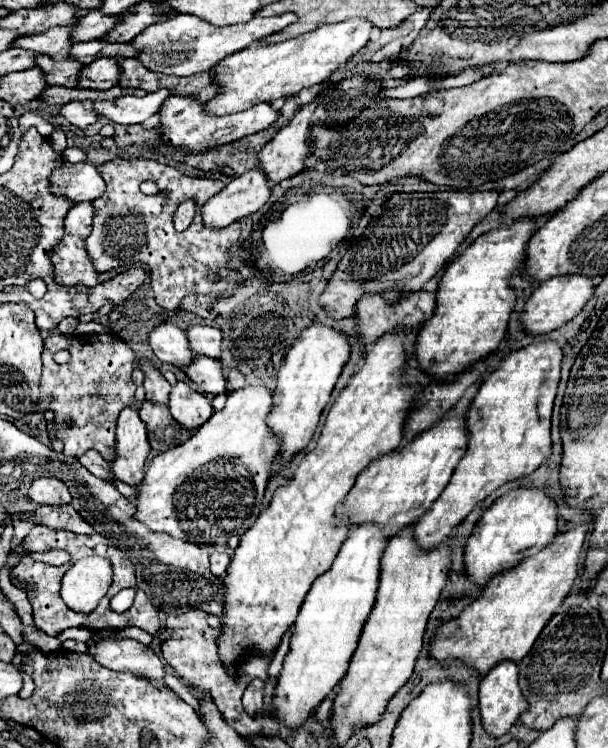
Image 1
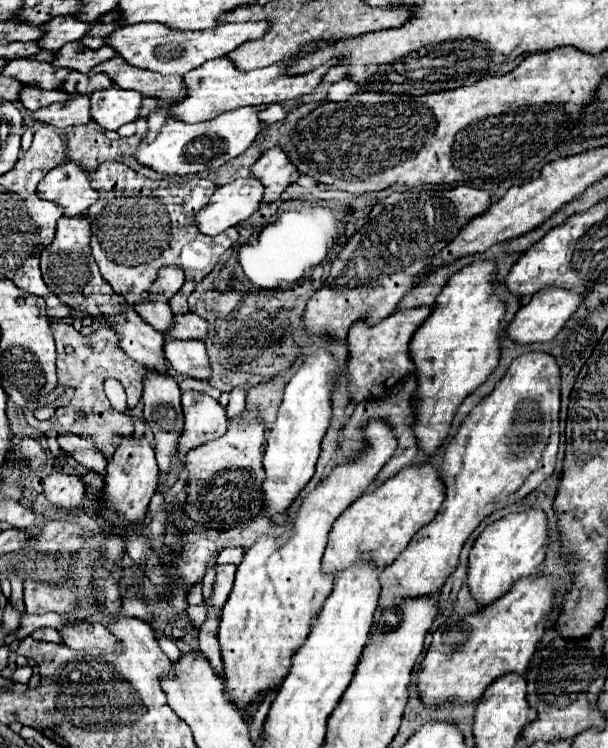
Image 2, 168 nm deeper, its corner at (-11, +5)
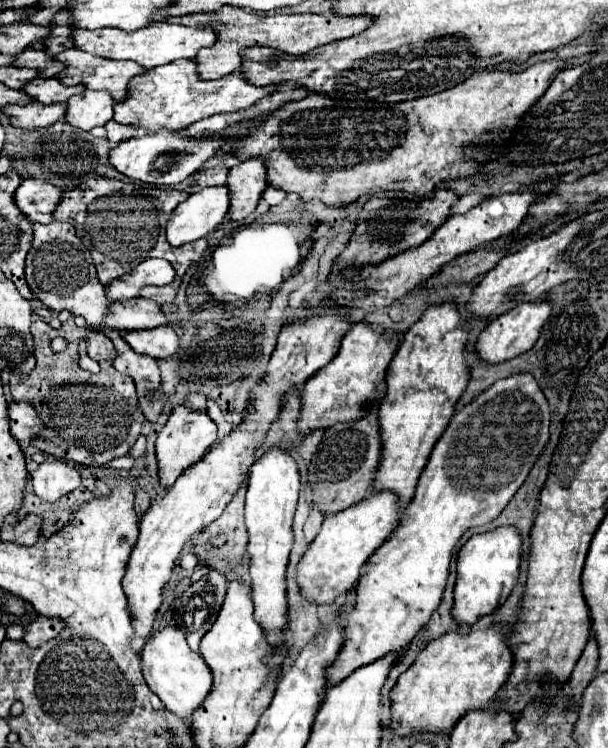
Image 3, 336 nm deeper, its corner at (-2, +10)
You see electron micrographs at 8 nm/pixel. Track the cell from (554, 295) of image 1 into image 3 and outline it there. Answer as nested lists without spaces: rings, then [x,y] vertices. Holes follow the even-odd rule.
[[[534,300],[534,302],[518,304],[510,312],[502,314],[502,316],[496,316],[494,320],[490,320],[486,330],[478,336],[478,342],[476,342],[478,354],[490,364],[496,364],[496,362],[502,362],[502,360],[510,360],[510,358],[514,358],[518,354],[524,354],[538,340],[540,330],[544,326],[544,322],[548,320],[550,312],[552,312],[552,306],[550,306],[548,300]]]

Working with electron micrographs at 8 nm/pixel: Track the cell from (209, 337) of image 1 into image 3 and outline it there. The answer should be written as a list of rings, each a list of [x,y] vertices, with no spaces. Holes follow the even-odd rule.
[[[136,298],[134,302],[114,302],[114,314],[106,318],[106,324],[116,330],[148,330],[166,326],[168,318],[154,300]]]

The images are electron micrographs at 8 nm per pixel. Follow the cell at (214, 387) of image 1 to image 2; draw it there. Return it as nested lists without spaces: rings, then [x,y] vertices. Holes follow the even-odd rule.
[[[167,341],[163,345],[167,355],[167,365],[173,367],[179,375],[195,377],[195,379],[209,379],[209,359],[203,341]]]

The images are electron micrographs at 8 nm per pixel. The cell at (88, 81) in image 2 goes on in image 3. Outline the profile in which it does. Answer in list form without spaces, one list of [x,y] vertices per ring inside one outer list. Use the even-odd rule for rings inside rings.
[[[34,78],[30,86],[24,86],[24,90],[38,102],[54,104],[54,102],[66,102],[74,94],[82,94],[86,86],[64,86],[58,78]]]

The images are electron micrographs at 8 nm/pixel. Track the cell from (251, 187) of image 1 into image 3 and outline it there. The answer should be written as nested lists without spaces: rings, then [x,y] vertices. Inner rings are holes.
[[[210,186],[190,194],[168,220],[166,236],[172,246],[182,246],[208,236],[226,218],[230,210],[230,188]]]

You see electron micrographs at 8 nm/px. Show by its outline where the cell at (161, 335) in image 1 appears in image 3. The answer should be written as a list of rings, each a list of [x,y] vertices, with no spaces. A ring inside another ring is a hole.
[[[150,258],[140,262],[130,274],[124,274],[122,278],[118,278],[118,282],[112,282],[108,288],[108,294],[112,300],[118,302],[128,302],[132,298],[140,296],[140,290],[146,284],[152,284],[154,280],[148,278],[150,274],[156,274],[154,270],[174,270],[172,264],[168,260],[160,260],[160,258]]]

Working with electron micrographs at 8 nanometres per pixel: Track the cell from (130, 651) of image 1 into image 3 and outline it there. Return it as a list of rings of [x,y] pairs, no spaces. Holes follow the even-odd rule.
[[[38,616],[32,624],[26,626],[26,634],[24,634],[24,640],[36,648],[56,636],[60,636],[60,632],[66,628],[66,620],[62,618],[48,618],[48,616]]]

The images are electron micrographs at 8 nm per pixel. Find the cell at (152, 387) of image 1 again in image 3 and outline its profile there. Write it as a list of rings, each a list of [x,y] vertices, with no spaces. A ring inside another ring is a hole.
[[[50,222],[48,226],[34,224],[34,240],[26,256],[26,280],[50,310],[68,310],[74,316],[80,314],[90,326],[104,332],[104,320],[110,316],[112,300],[106,296],[106,288],[98,282],[92,256],[70,222]]]

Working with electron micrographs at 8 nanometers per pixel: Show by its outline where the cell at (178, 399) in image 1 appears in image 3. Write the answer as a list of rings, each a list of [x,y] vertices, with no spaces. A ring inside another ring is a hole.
[[[180,404],[172,410],[166,426],[162,428],[162,432],[158,434],[156,440],[156,458],[158,458],[158,476],[160,476],[160,484],[170,488],[176,478],[194,462],[198,462],[206,448],[216,440],[216,424],[210,420],[210,416],[202,410],[194,410],[192,406]]]

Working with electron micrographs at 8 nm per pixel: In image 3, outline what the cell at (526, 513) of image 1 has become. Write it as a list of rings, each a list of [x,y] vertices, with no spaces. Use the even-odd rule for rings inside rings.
[[[498,526],[484,534],[474,534],[458,552],[458,576],[454,588],[454,618],[474,624],[480,616],[494,612],[518,582],[522,564],[522,534],[514,526]]]

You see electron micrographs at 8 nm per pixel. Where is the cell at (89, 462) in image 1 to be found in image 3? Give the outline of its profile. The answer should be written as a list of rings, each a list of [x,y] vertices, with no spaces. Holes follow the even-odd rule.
[[[12,402],[8,416],[10,416],[12,436],[22,444],[32,444],[34,438],[42,438],[42,434],[46,432],[44,422],[38,418],[38,414],[28,402],[20,402],[20,404]]]

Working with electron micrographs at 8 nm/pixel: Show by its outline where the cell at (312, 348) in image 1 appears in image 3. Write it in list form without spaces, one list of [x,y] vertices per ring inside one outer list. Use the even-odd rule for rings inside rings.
[[[284,444],[264,452],[250,468],[250,482],[246,494],[246,526],[248,526],[248,556],[250,556],[250,584],[254,598],[254,616],[270,630],[270,638],[278,638],[278,630],[286,626],[286,564],[292,548],[292,518],[298,502],[300,472],[296,460]]]

